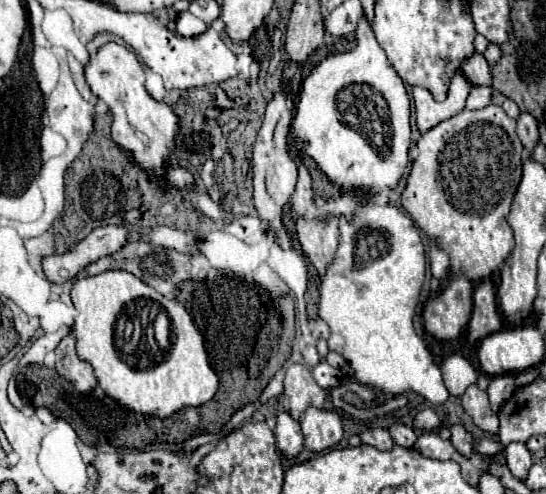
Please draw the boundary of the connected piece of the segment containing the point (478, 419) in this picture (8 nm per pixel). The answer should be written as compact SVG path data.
M473 384L465 390L461 400L463 400L465 412L473 418L473 422L481 430L485 430L489 434L499 432L499 418L495 414L491 414L491 410L487 410L487 392L485 390L481 390L477 384Z

